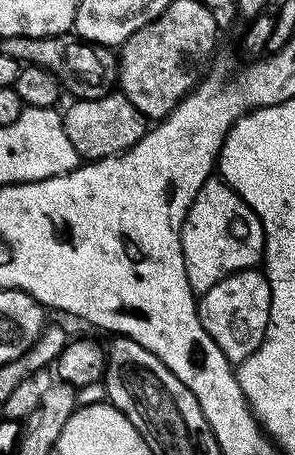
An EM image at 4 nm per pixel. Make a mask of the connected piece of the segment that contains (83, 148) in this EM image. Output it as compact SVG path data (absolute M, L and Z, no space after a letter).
M123 93L103 95L97 99L76 99L68 108L63 108L66 137L70 137L70 145L79 153L81 160L109 159L111 155L121 155L131 149L146 130L143 115L130 105Z

